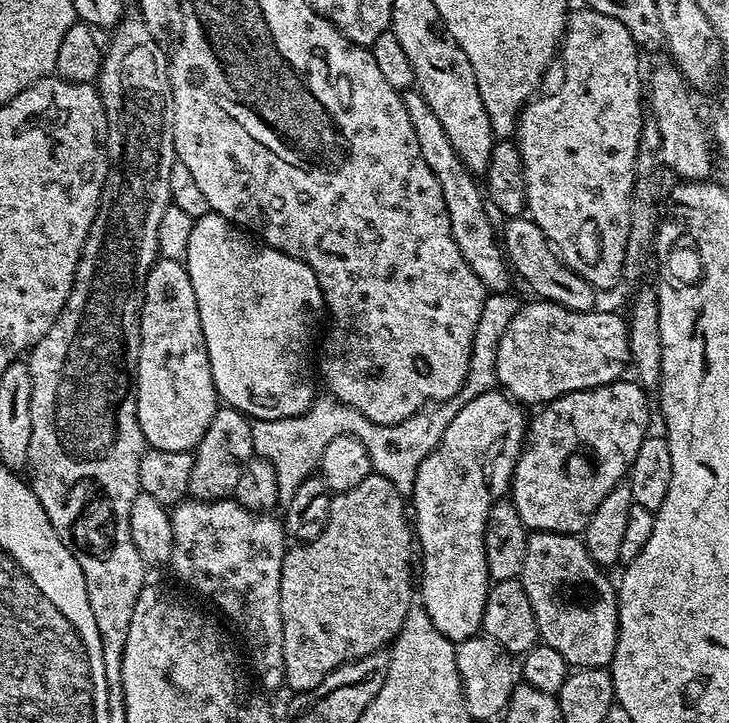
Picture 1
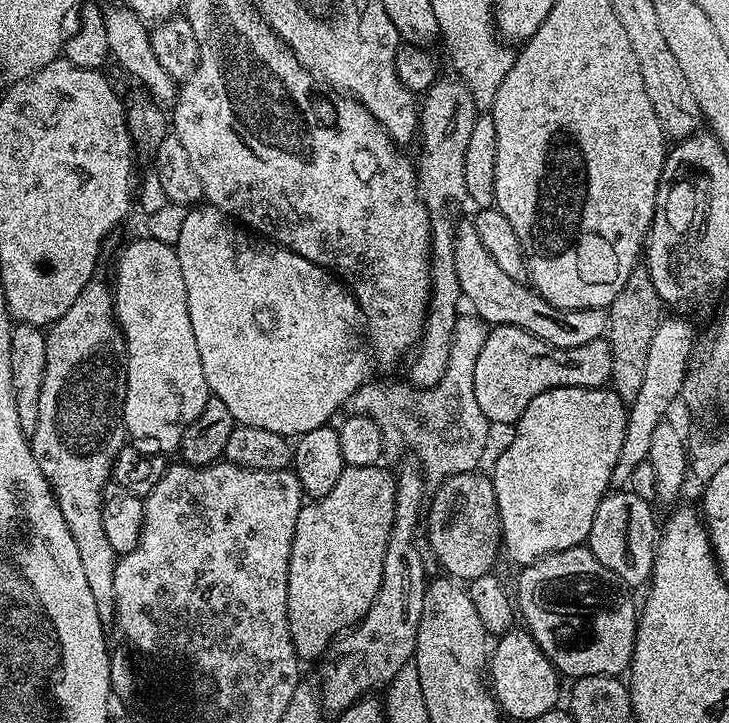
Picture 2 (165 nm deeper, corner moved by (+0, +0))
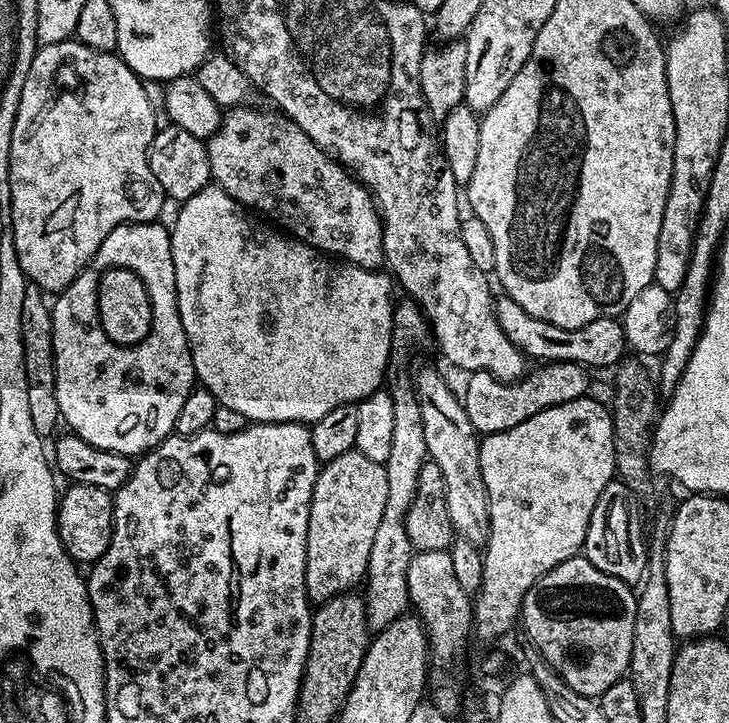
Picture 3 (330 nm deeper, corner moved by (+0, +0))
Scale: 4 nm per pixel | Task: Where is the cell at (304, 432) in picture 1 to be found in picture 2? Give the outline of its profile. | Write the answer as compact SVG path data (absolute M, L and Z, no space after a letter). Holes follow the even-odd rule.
M457 315L454 338L450 342L450 362L446 362L446 374L436 384L407 392L396 384L365 382L350 401L355 415L378 422L389 453L408 451L404 453L415 457L425 477L432 482L477 471L488 448L490 422L479 409L478 398L474 398L474 370L490 328L479 316L467 315Z

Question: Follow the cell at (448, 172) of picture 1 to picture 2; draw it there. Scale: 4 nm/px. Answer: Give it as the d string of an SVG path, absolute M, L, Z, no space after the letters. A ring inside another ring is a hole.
M464 218L456 224L456 237L454 238L454 270L458 274L458 286L460 295L465 301L472 303L471 311L479 316L485 324L495 326L518 326L530 334L534 334L542 342L546 342L555 348L573 348L574 346L586 346L586 342L594 342L601 339L608 331L607 308L559 308L546 298L542 298L535 288L527 283L510 278L498 267L498 262L490 258L490 250L482 246L482 238L478 238L478 230L471 219Z

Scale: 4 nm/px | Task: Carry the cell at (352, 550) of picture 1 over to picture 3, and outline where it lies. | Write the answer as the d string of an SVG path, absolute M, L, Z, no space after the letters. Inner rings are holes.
M355 450L338 454L338 458L327 461L321 467L314 482L312 500L308 504L310 522L306 530L306 590L309 601L323 602L331 596L339 596L341 592L355 589L355 584L367 577L370 546L374 546L378 522L382 522L382 514L386 514L387 497L388 479L384 465L370 462L366 454Z

